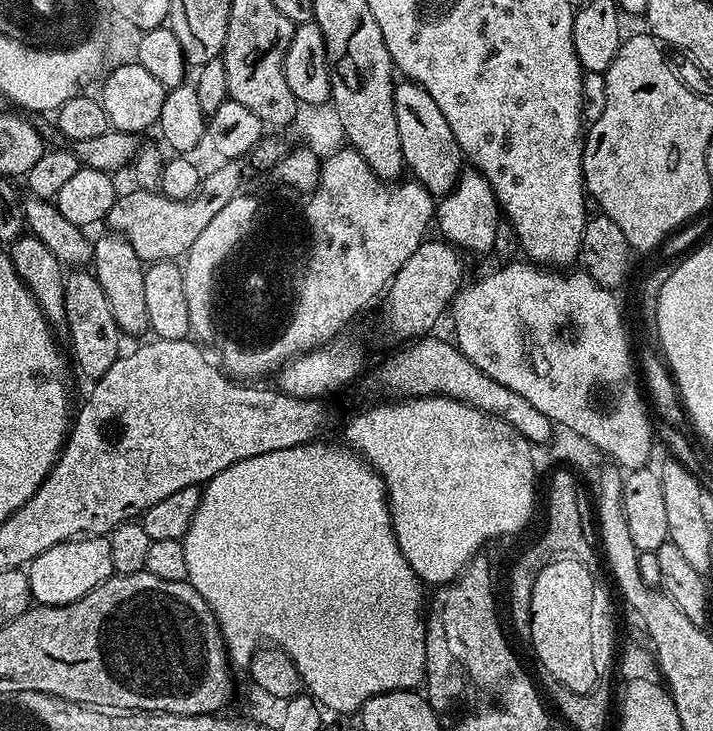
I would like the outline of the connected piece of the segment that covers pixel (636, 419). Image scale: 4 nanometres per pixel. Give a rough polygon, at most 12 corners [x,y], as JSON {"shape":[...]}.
{"shape":[[497,267],[456,347],[624,470],[652,456],[620,304],[583,270]]}

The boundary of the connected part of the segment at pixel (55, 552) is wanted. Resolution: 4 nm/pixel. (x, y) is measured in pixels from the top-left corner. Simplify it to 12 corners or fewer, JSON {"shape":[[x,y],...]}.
{"shape":[[107,536],[55,544],[26,571],[37,605],[66,606],[114,575]]}

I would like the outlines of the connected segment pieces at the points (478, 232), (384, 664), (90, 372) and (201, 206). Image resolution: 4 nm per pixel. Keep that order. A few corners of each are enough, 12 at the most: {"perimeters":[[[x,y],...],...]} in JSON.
{"perimeters":[[[461,171],[436,205],[439,235],[491,253],[502,221],[486,178]],[[234,462],[182,541],[229,661],[327,711],[425,683],[380,475]],[[91,271],[64,278],[71,359],[95,382],[122,333]],[[240,162],[217,164],[189,200],[137,187],[107,227],[145,262],[175,261],[241,195]]]}

